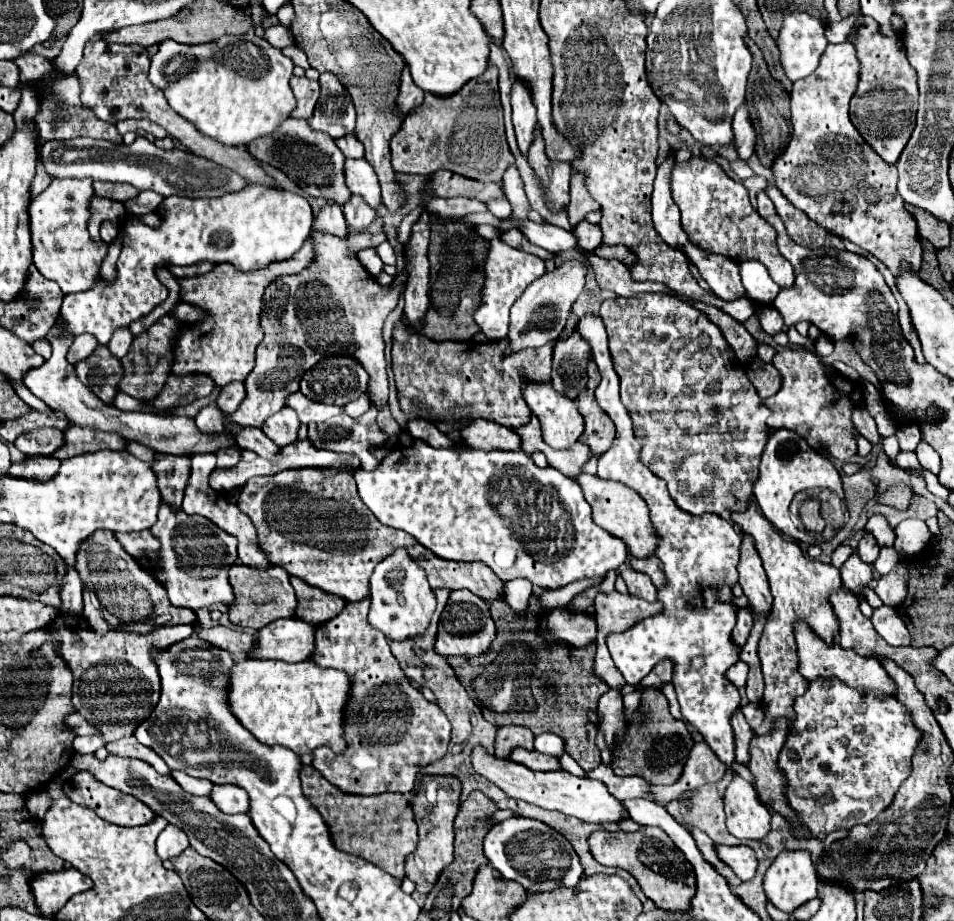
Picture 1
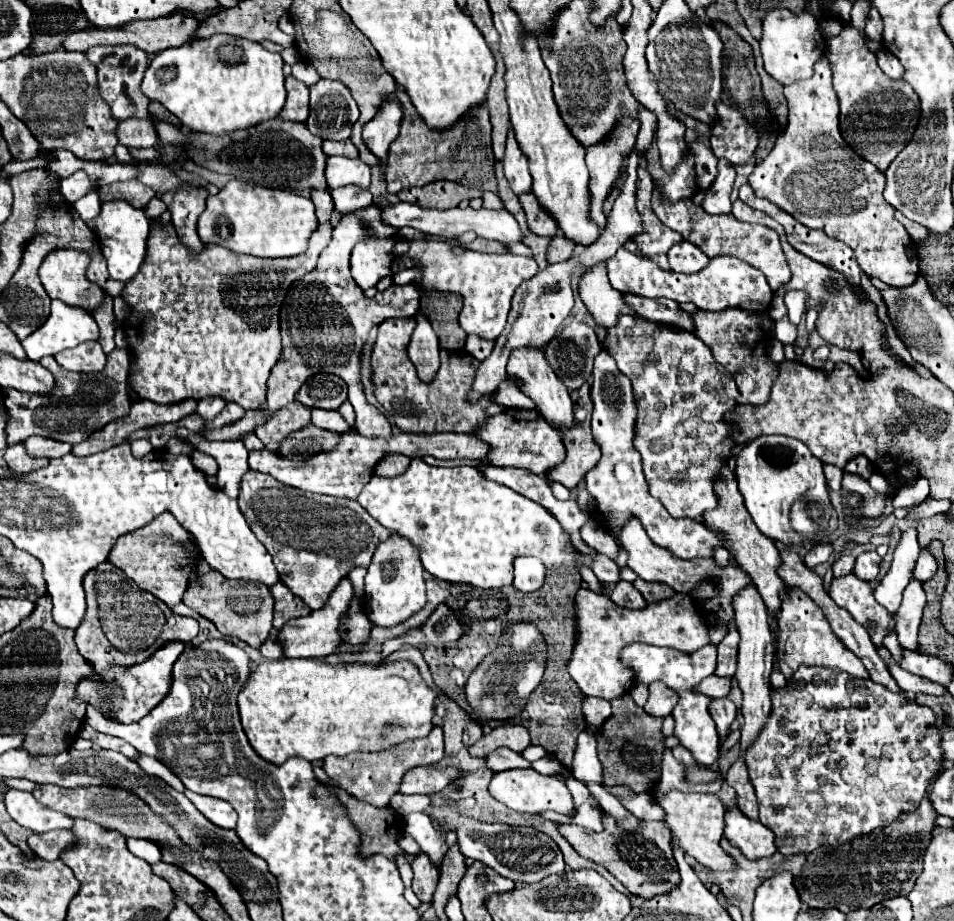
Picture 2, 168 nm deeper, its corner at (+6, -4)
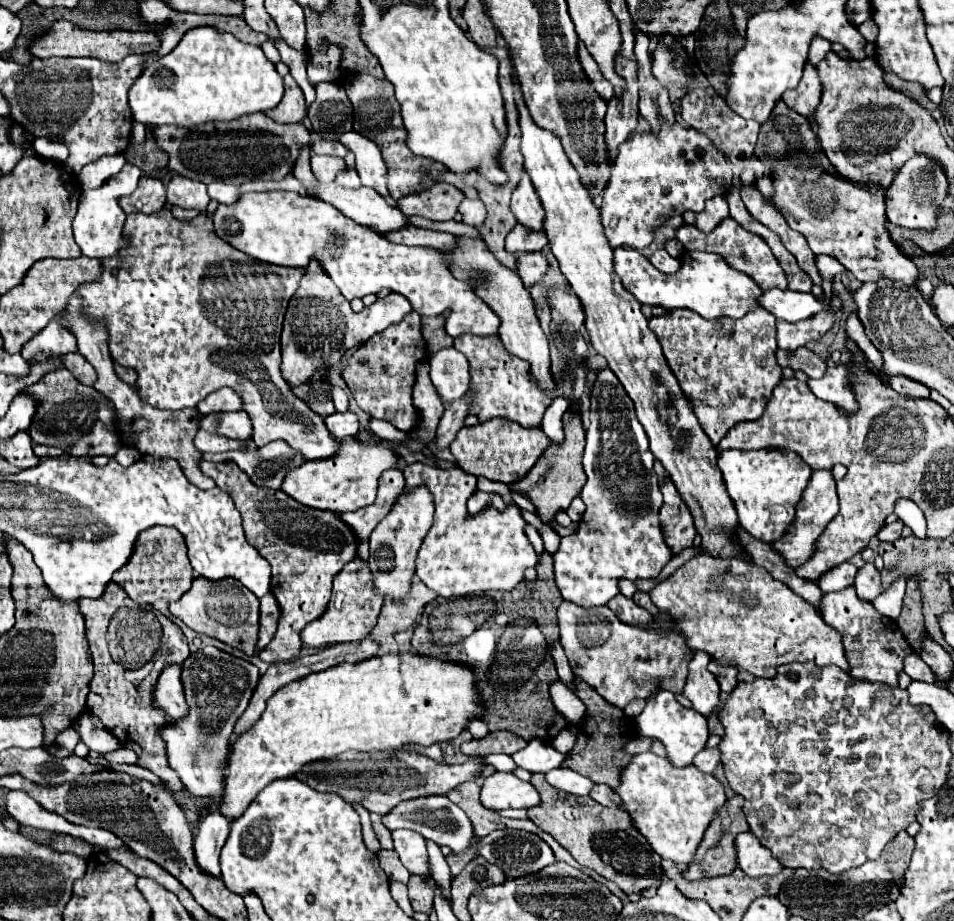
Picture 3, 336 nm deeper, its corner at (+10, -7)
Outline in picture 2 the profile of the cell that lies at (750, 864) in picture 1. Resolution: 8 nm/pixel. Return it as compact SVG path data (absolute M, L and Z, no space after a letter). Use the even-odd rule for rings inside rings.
M673 789L657 799L657 805L665 811L663 821L667 829L689 857L693 857L697 863L705 863L705 867L713 867L715 871L733 869L733 859L729 859L719 845L725 829L725 807L715 793L681 793Z

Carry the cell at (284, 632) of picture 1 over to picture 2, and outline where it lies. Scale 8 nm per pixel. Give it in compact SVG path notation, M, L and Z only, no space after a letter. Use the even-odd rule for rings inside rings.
M345 577L341 579L341 583L337 585L337 589L331 593L329 601L325 603L325 607L311 611L307 617L301 619L291 619L281 631L279 631L279 639L283 641L285 647L285 657L303 657L303 659L315 659L315 657L325 657L337 651L337 647L345 641L343 633L341 633L341 617L349 611L349 605L353 601L353 585L351 581Z

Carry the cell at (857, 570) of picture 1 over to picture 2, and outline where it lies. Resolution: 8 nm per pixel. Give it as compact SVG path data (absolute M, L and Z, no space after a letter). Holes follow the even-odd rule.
M853 573L845 579L833 579L829 587L831 599L849 615L861 623L869 631L869 621L875 623L873 633L869 635L875 647L883 647L883 639L887 633L895 631L895 619L889 611L885 611L873 597L873 587Z

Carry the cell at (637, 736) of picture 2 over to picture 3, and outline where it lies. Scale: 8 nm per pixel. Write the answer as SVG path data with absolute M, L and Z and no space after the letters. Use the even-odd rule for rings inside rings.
M577 678L577 696L587 706L587 712L593 716L593 726L589 722L587 728L579 730L577 744L565 758L563 768L571 768L571 770L587 776L595 784L607 784L609 788L615 790L621 784L621 770L625 770L625 766L629 766L629 762L631 762L631 756L623 750L623 746L637 734L635 722L633 722L633 718L625 716L621 708L605 702L593 688L583 684L579 678Z

